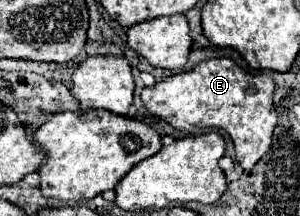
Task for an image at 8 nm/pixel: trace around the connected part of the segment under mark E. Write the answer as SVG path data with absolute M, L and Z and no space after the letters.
M222 57L222 59L202 61L190 71L170 75L166 81L158 81L156 85L146 87L142 91L142 103L150 113L162 117L166 123L170 123L174 129L178 129L182 133L196 133L196 131L204 131L204 129L226 131L232 137L234 147L236 147L236 163L244 171L250 171L256 165L256 161L270 149L272 131L278 121L278 111L272 103L272 91L274 91L274 81L266 73L252 75L252 73L244 71L242 67L238 67L232 59Z

